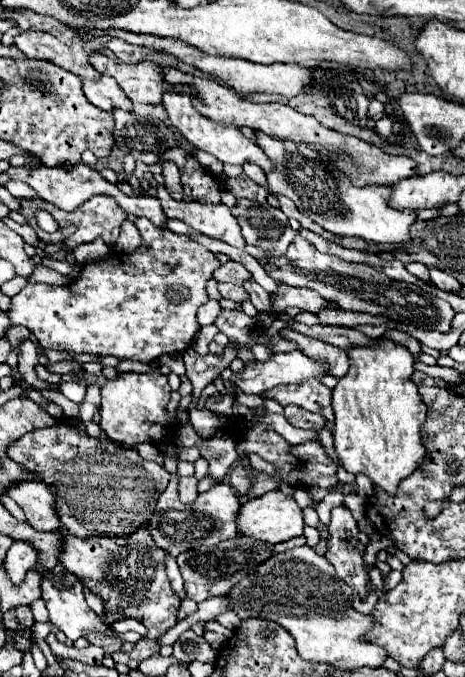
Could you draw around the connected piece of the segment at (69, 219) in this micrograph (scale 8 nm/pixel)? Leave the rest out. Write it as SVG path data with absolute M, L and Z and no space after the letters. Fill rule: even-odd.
M96 196L96 198L90 198L88 202L84 202L84 206L78 206L74 212L62 212L62 210L56 210L56 206L52 206L52 204L48 204L48 202L44 202L44 200L22 200L22 210L20 210L26 218L28 218L28 224L36 230L36 234L38 234L38 238L42 240L42 242L46 242L46 244L58 244L60 242L60 238L62 238L62 242L66 244L66 248L74 248L74 246L78 246L78 244L86 244L86 242L94 242L96 238L102 238L108 246L114 246L114 242L116 242L116 238L118 238L118 234L120 234L120 224L126 220L126 214L124 214L124 210L120 210L118 206L116 206L116 200L114 198L108 198L108 196ZM38 210L46 210L46 212L50 212L52 216L54 216L54 220L58 222L58 226L60 226L60 230L62 228L66 228L66 226L76 226L78 230L70 236L70 238L62 238L62 234L58 232L58 234L48 234L48 232L44 232L38 224L36 224L36 212Z

